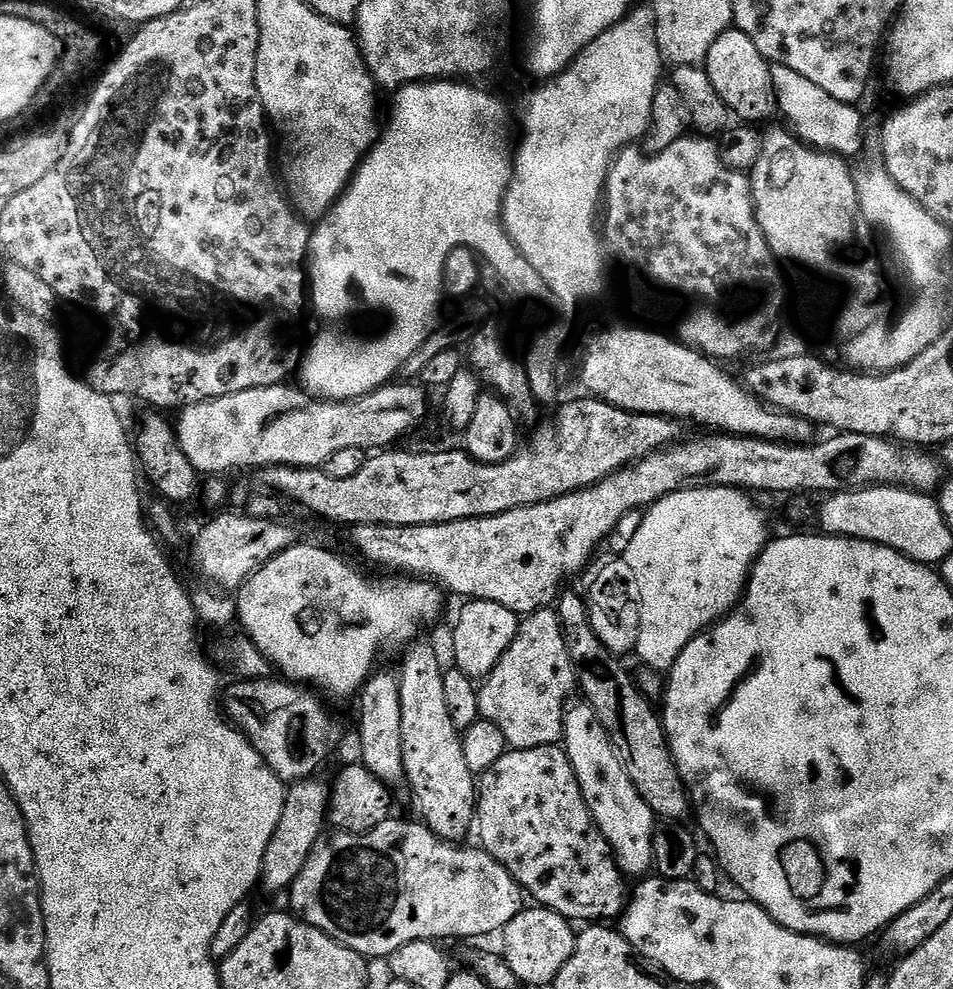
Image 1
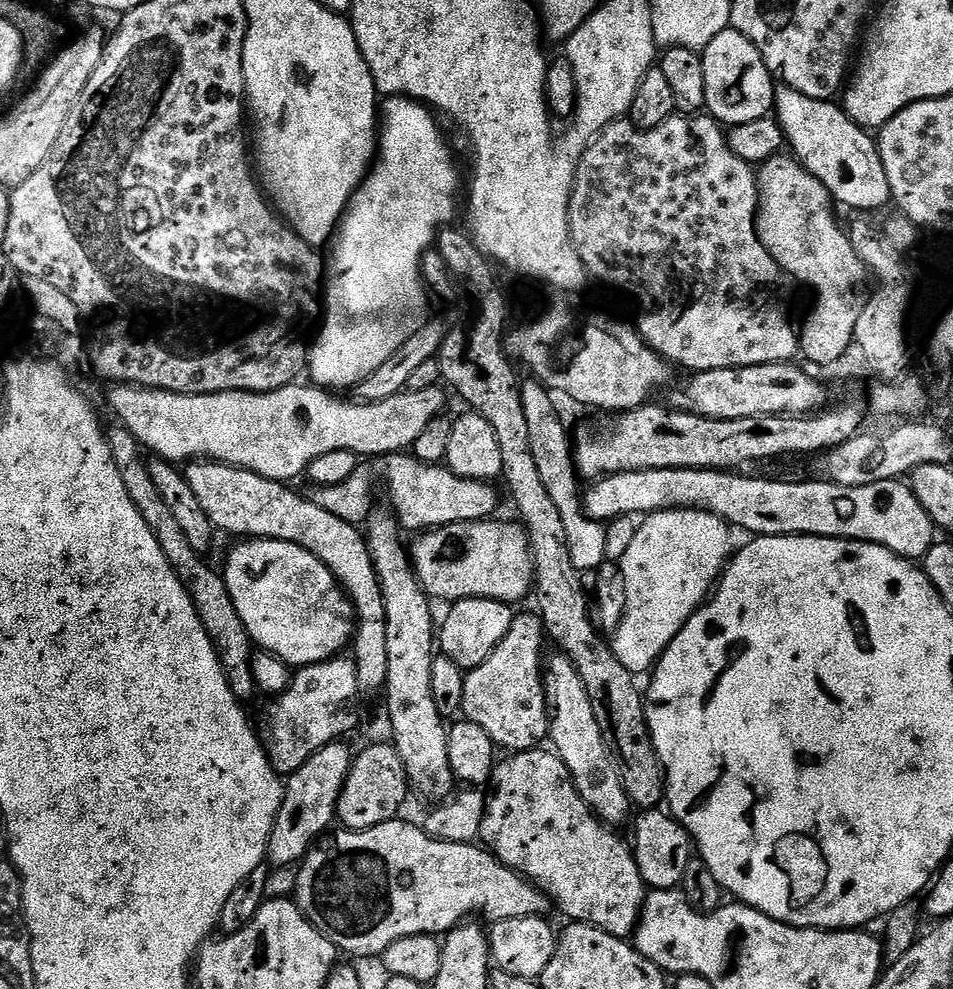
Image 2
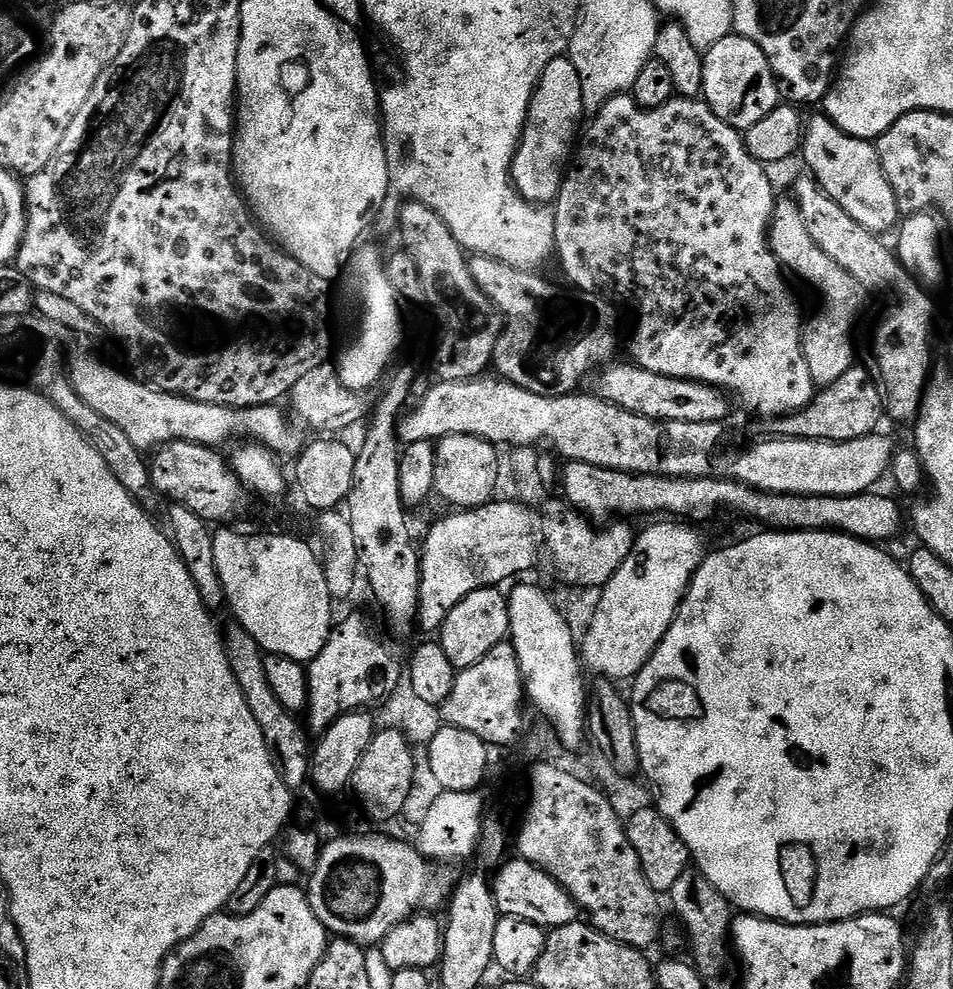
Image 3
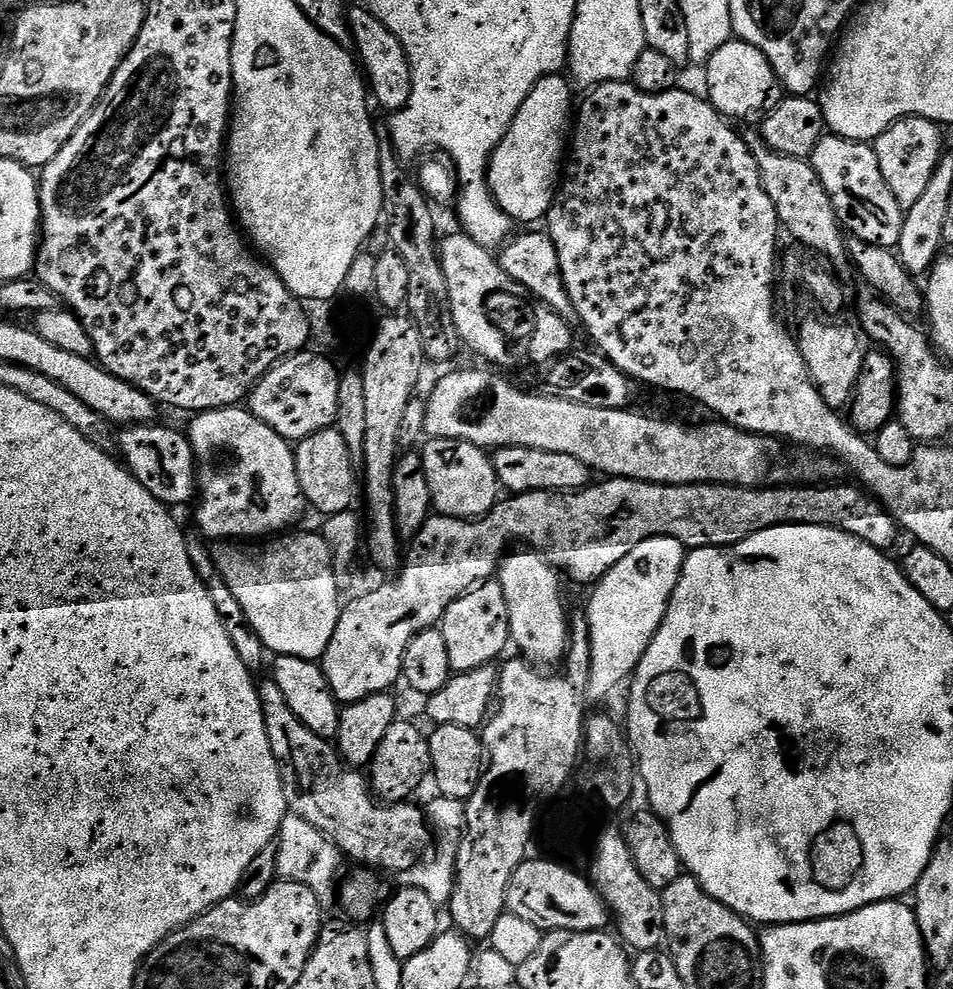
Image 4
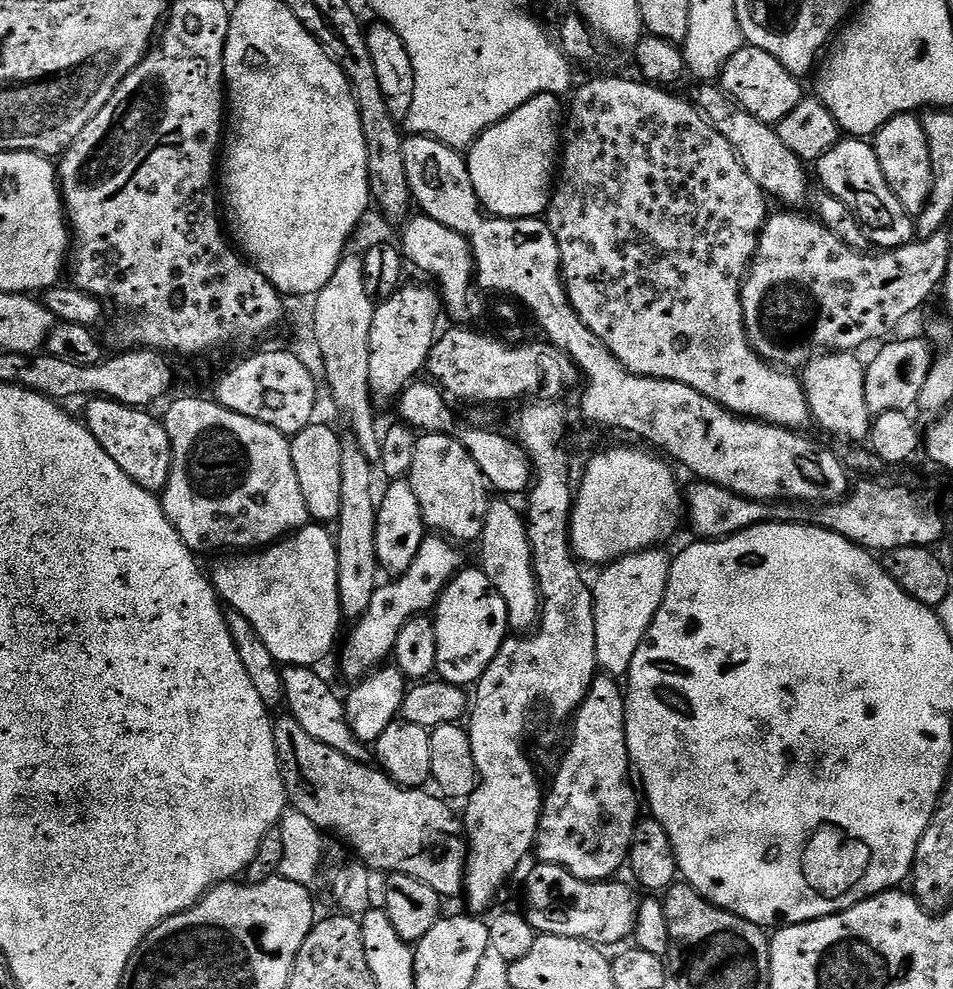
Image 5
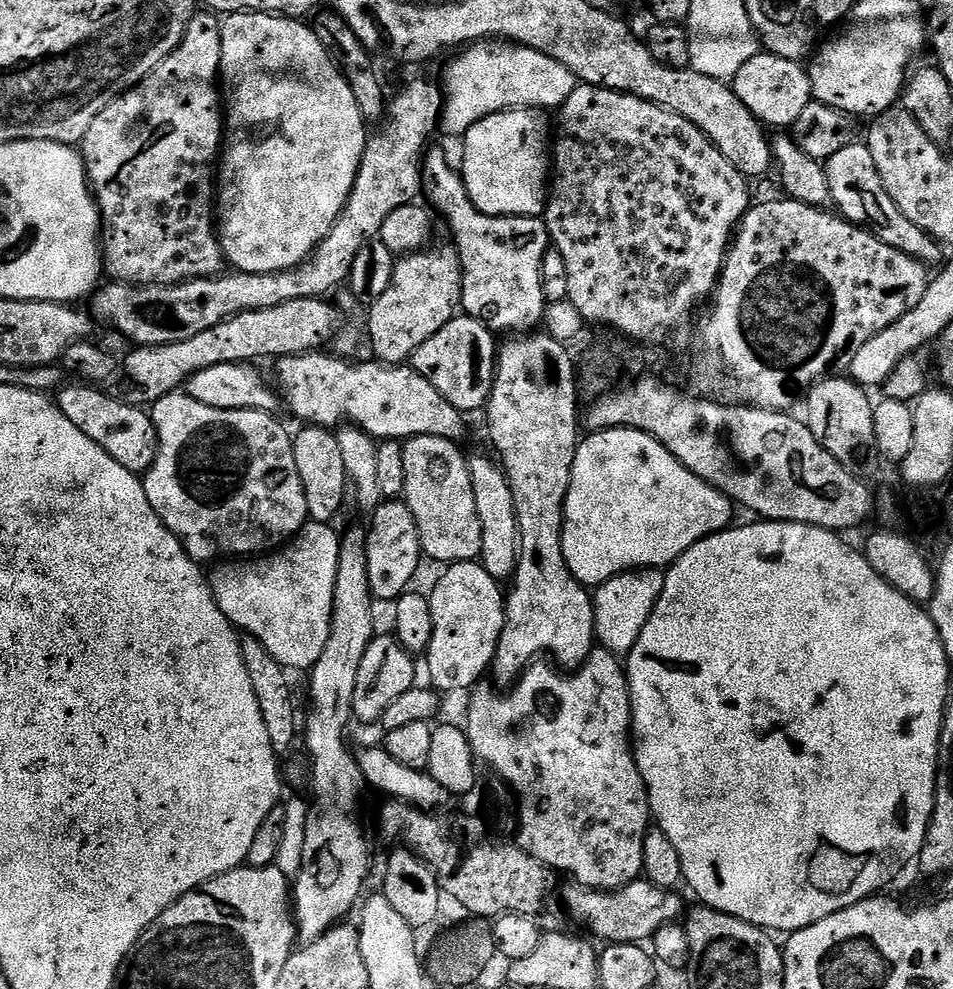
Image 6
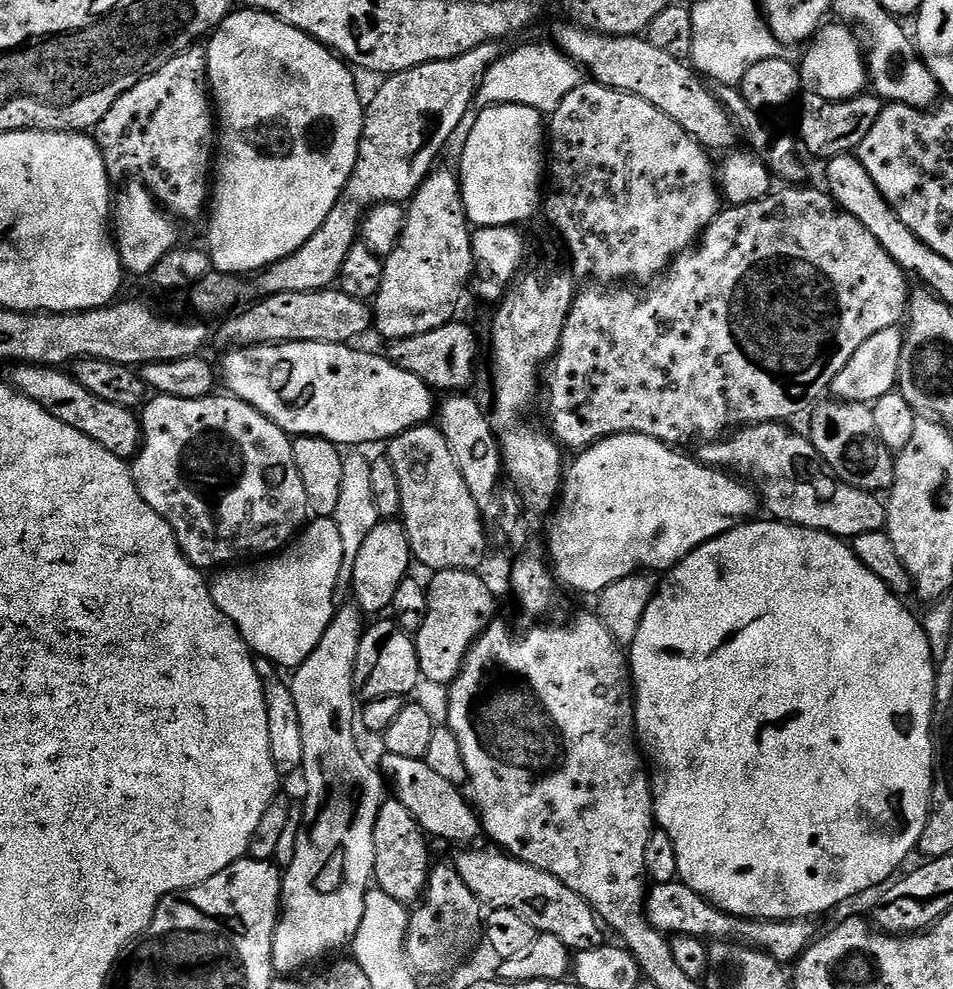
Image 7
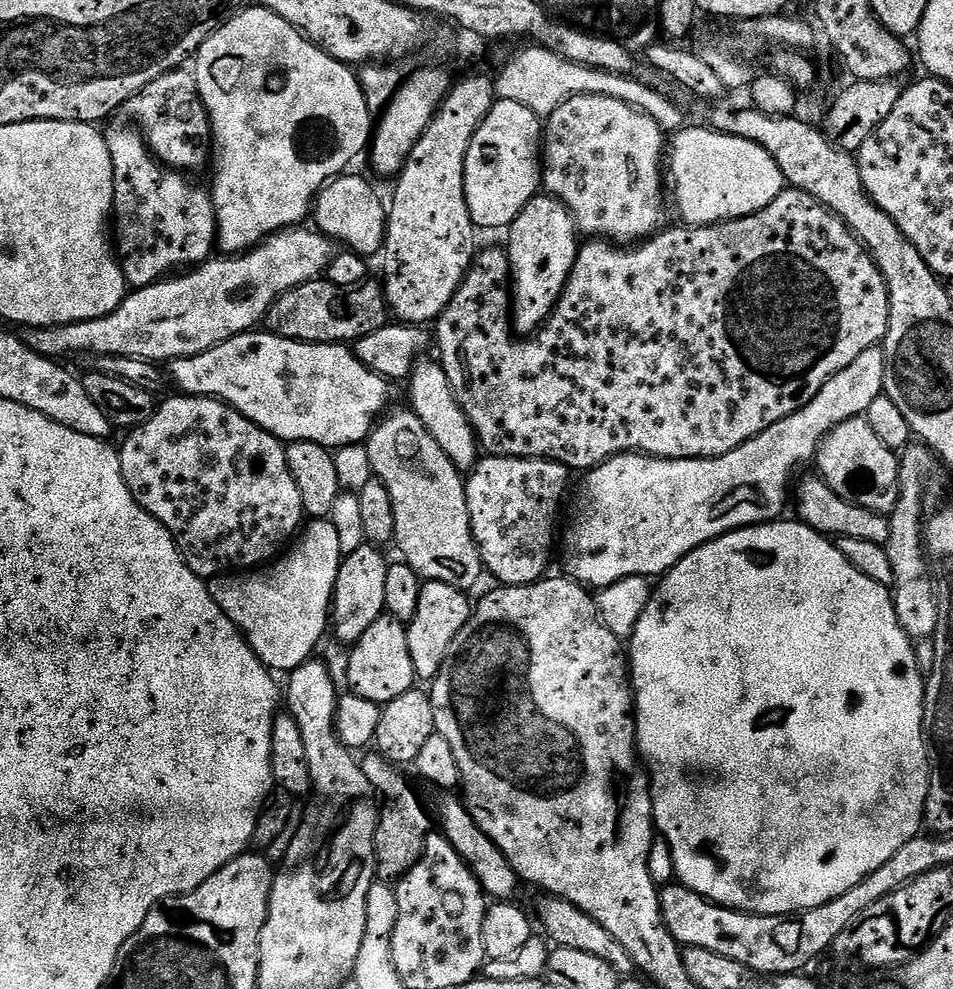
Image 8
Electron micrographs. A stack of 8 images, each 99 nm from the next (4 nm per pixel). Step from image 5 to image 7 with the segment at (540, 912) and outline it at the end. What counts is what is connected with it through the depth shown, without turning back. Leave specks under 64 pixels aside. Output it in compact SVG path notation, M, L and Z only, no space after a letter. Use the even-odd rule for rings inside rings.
M679 879L657 884L647 893L646 915L657 930L674 936L698 936L708 942L731 940L743 944L745 948L755 948L766 956L773 956L779 964L788 966L800 959L802 953L817 939L818 931L811 919L807 920L745 920L742 916L729 916L728 913L709 904L690 886Z

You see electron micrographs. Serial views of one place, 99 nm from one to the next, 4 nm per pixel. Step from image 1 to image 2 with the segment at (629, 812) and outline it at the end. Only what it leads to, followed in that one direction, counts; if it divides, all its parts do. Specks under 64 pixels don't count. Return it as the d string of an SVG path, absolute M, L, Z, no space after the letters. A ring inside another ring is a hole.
M556 654L556 657L549 659L546 664L546 691L548 693L548 698L550 701L550 744L554 749L557 756L562 758L562 762L565 766L570 770L570 774L572 775L572 780L576 784L576 789L582 794L582 798L588 803L589 806L592 807L593 812L596 813L597 816L600 817L601 820L604 821L605 824L609 826L620 826L620 823L623 822L624 819L628 816L628 808L630 809L630 801L628 799L628 795L626 794L626 790L622 786L622 778L620 777L620 772L616 768L616 761L613 760L612 755L610 754L610 750L606 746L606 742L604 741L604 735L602 734L602 730L598 726L598 718L594 718L594 706L590 706L590 694L586 694L586 686L582 682L582 678L578 678L578 670L570 661L568 657L563 654Z

